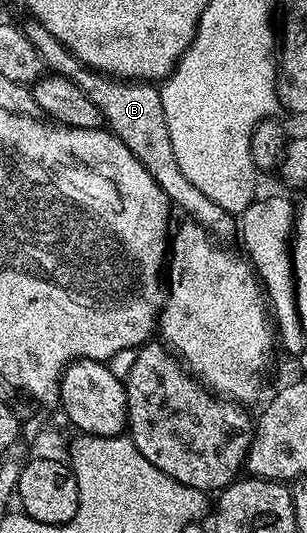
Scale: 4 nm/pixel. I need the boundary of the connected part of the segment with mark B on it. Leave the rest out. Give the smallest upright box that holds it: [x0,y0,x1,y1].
[22,17,238,241]

